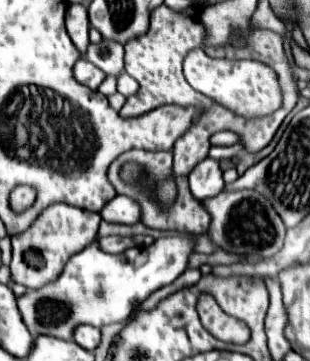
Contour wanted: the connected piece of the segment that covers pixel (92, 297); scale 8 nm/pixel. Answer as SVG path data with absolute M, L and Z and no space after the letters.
M180 235L160 237L148 247L126 249L120 255L104 253L98 247L98 239L94 239L94 243L68 259L58 279L40 289L28 289L18 297L22 321L32 335L50 335L62 341L70 341L78 325L104 327L124 323L138 303L184 273L190 253L192 241Z

